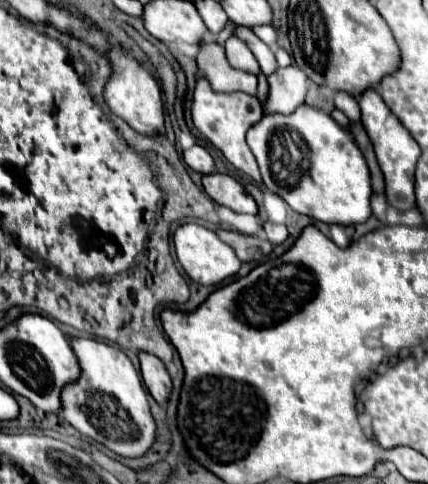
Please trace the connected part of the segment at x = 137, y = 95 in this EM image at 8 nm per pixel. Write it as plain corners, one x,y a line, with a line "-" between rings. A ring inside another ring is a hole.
111,47
109,49
109,59
113,67
113,75
105,87
105,99
107,105
115,115
125,119
137,133
141,135
155,135
163,133
163,105
161,105
161,91
153,75
143,69
129,51
121,47

